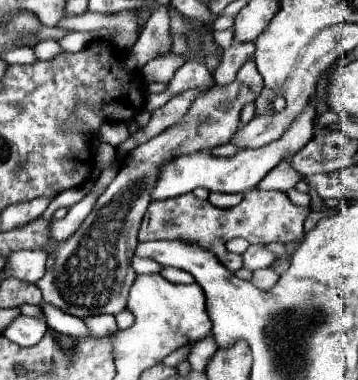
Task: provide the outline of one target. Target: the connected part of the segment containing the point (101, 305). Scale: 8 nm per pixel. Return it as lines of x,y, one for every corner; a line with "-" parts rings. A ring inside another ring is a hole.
250,58
238,70
234,82
226,86
214,86
198,96
188,114
182,118
180,126
174,124
162,134
128,152
118,176
96,200
94,210
82,222
82,226
68,240
52,246
52,254
56,254
56,266
36,284
42,290
44,302
78,318
98,314
114,316
126,310
128,290
136,276
130,260
138,244
138,228
150,204
150,192
158,178
160,166
172,156
200,152
230,142
238,130
242,106
254,102
262,86
264,84
260,80
260,72
256,72
256,62

